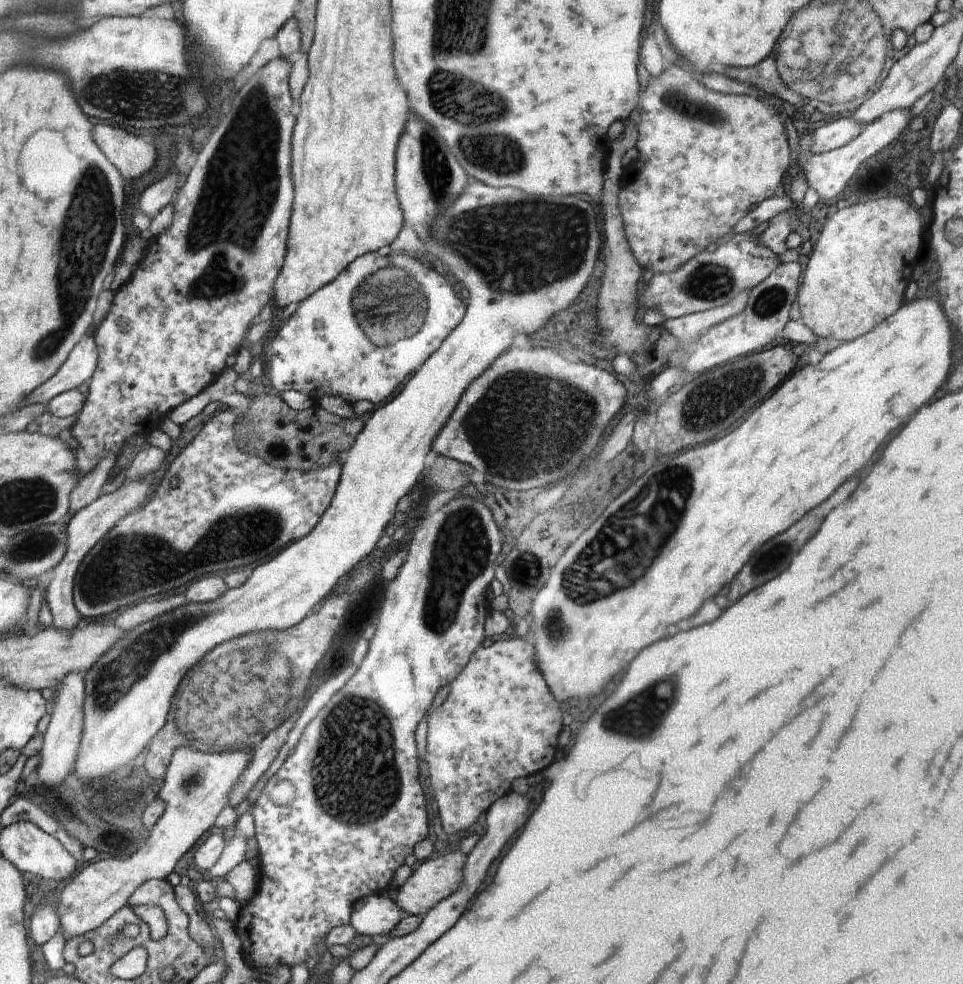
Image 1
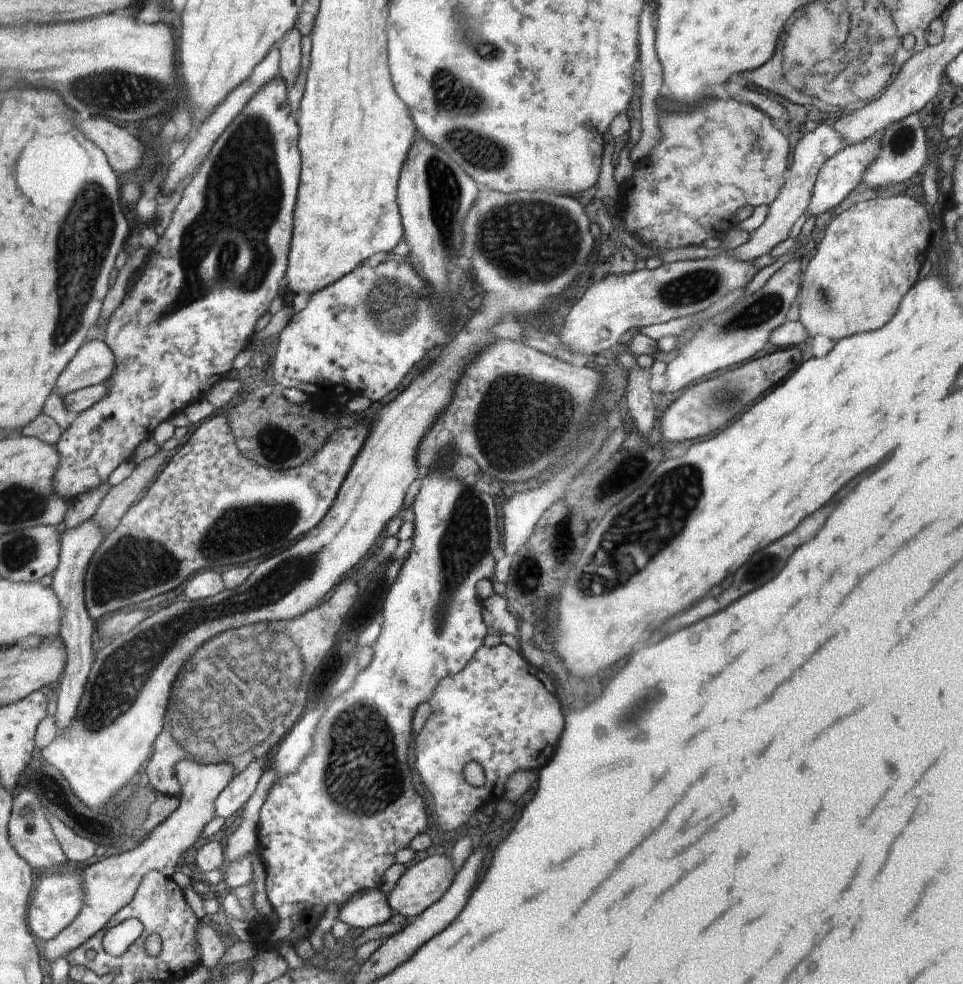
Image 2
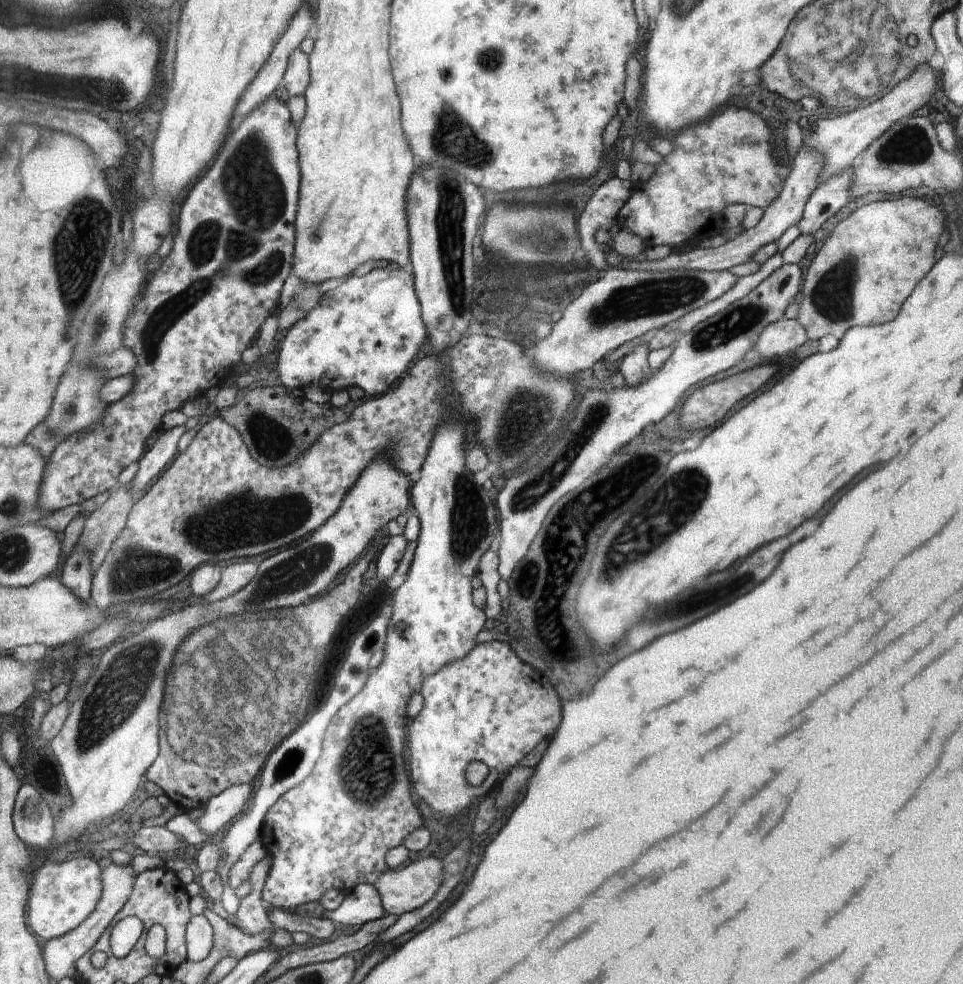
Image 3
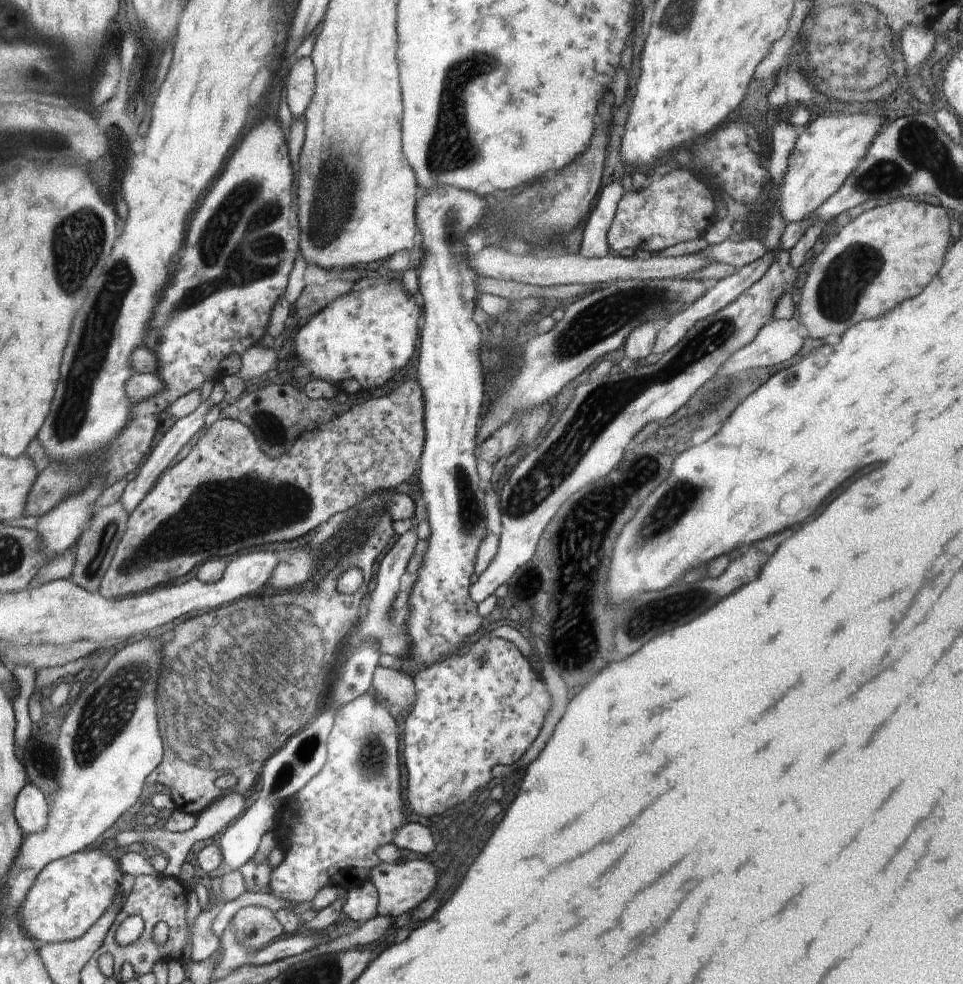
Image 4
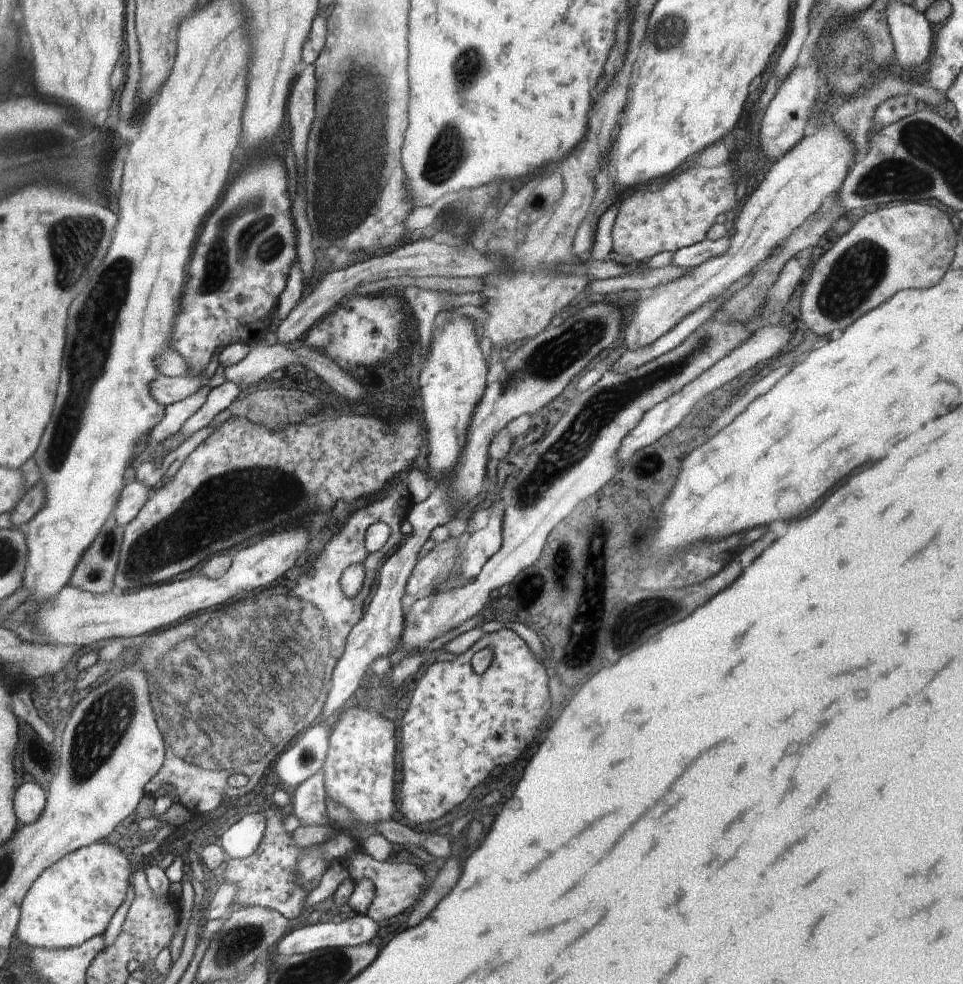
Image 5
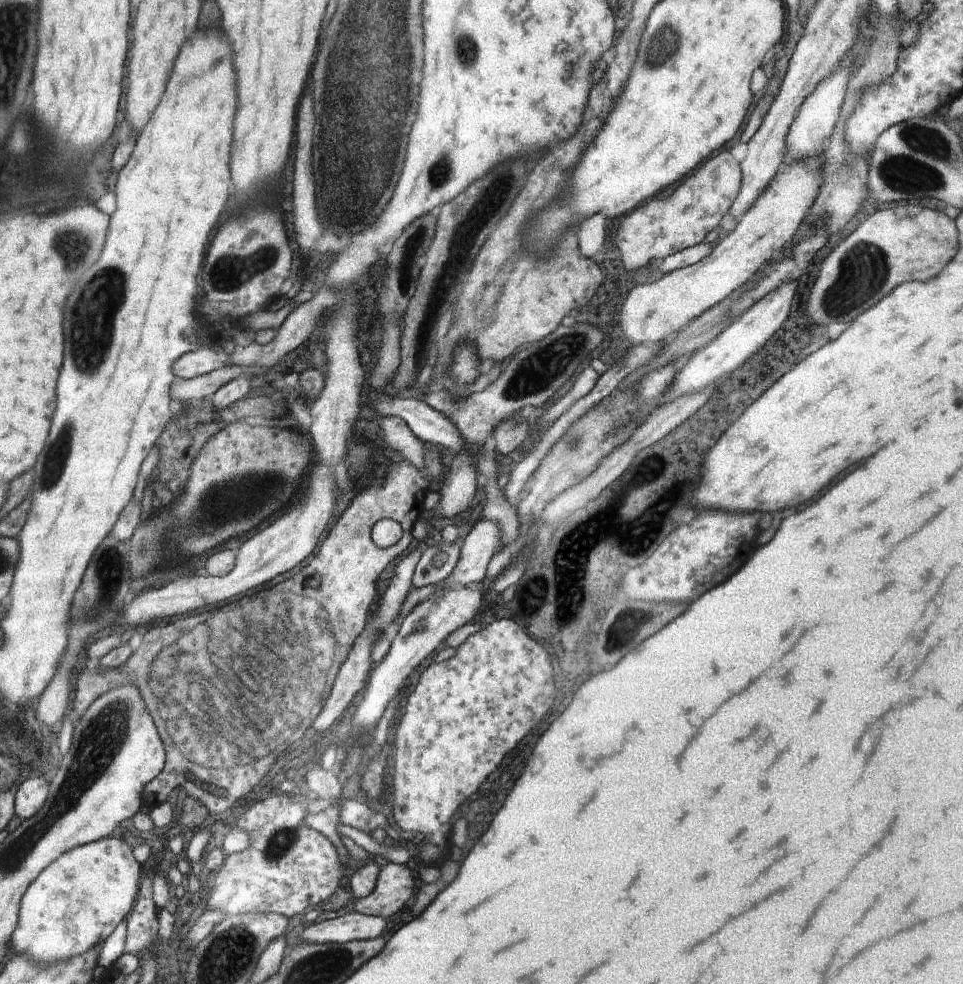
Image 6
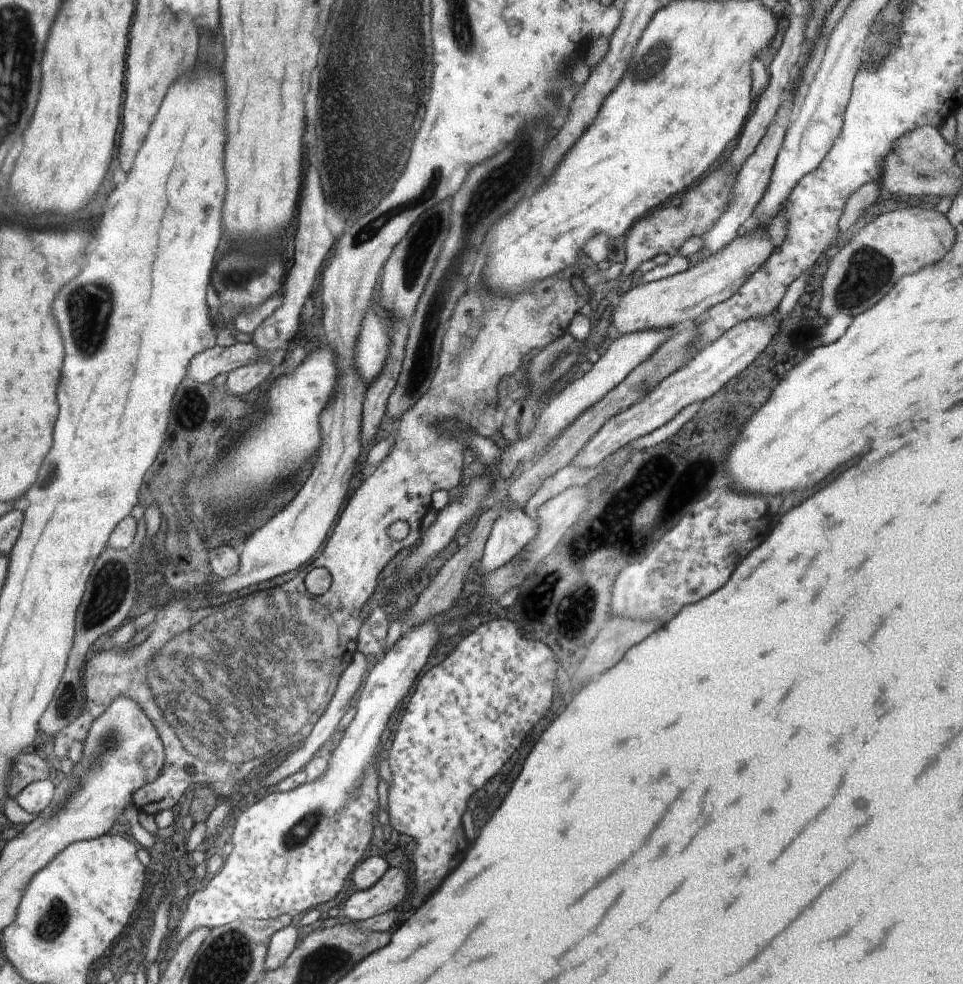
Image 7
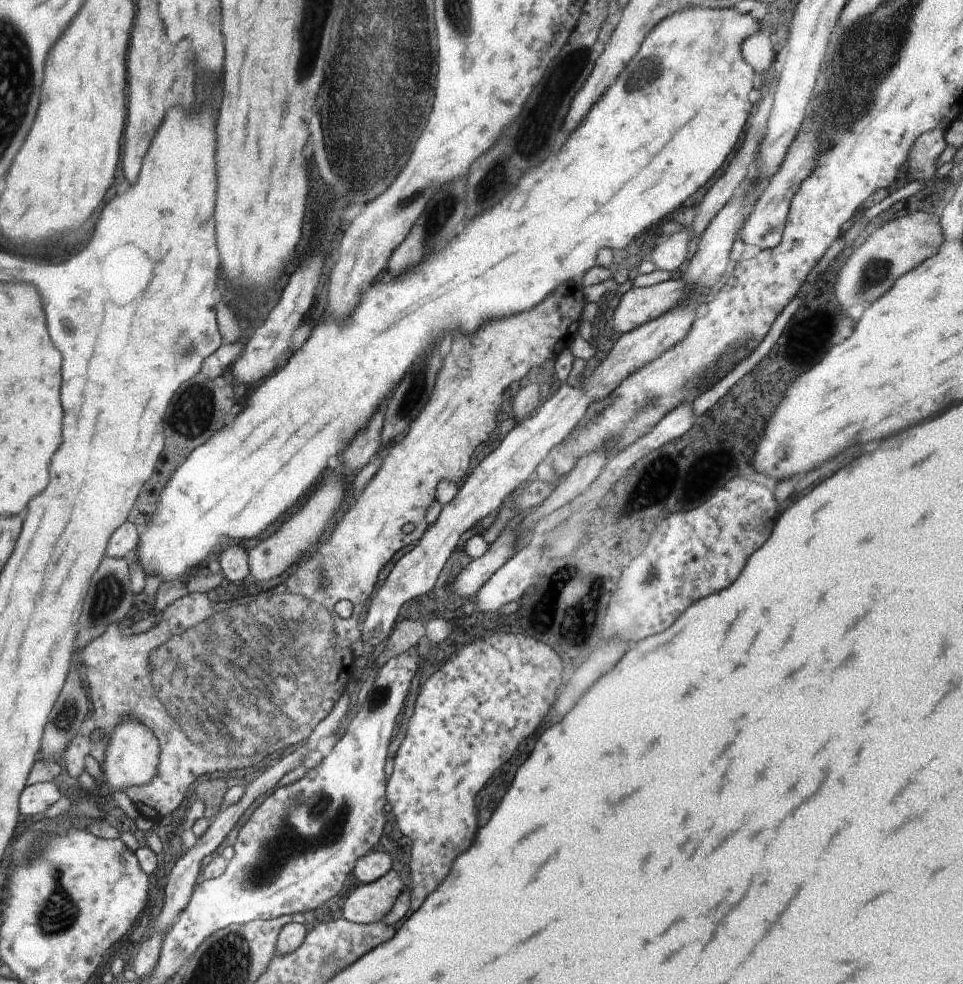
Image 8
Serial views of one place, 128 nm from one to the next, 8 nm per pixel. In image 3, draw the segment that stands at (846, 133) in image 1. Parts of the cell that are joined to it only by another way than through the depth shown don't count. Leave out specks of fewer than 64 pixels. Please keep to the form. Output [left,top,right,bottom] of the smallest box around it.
[620,145,825,271]

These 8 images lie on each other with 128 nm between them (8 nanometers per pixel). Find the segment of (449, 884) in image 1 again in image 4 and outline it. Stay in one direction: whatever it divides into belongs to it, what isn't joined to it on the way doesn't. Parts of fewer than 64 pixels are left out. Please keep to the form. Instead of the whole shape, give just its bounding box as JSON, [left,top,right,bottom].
[370,859,439,918]

